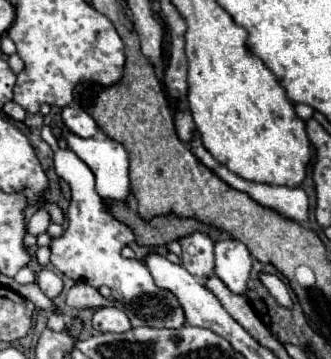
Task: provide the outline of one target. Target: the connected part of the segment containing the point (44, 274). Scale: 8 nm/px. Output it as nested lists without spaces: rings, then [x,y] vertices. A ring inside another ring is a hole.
[[[44,268],[44,270],[38,274],[36,284],[40,286],[40,290],[42,290],[48,298],[56,298],[56,296],[62,292],[62,278],[60,278],[56,272],[48,270],[48,268]]]

